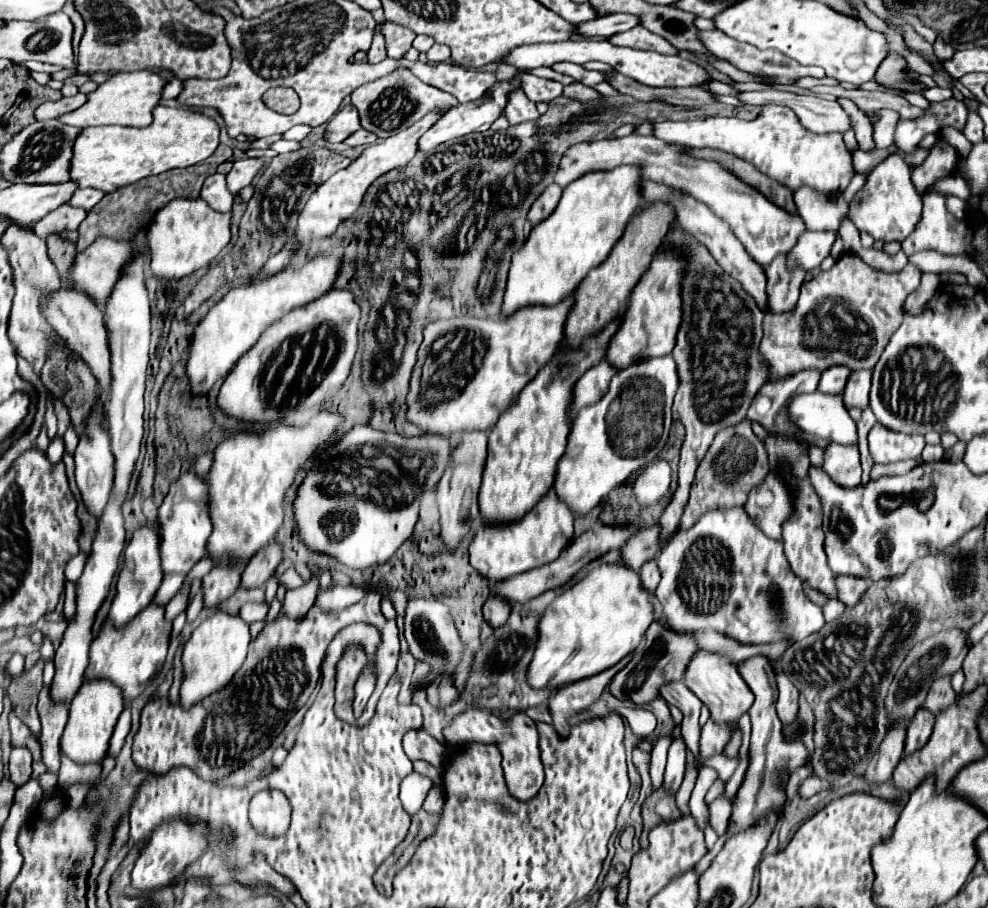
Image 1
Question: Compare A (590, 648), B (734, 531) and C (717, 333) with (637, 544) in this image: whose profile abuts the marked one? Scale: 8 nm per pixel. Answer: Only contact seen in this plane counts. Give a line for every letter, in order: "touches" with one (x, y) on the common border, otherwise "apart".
A: touches (627, 567)
B: touches (659, 551)
C: touches (659, 533)

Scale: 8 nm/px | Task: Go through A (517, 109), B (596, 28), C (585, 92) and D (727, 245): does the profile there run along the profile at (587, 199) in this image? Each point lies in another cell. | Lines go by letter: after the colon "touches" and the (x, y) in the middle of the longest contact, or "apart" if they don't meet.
A: apart
B: apart
C: apart
D: touches (641, 192)

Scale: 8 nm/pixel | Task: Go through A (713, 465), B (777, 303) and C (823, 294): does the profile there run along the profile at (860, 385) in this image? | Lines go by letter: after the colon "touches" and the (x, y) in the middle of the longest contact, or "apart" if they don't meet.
A: apart
B: apart
C: touches (862, 369)

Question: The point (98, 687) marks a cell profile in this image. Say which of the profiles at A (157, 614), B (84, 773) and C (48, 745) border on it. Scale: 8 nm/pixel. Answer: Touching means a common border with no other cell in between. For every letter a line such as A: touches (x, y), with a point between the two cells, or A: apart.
A: touches (113, 684)
B: touches (77, 762)
C: touches (64, 728)

